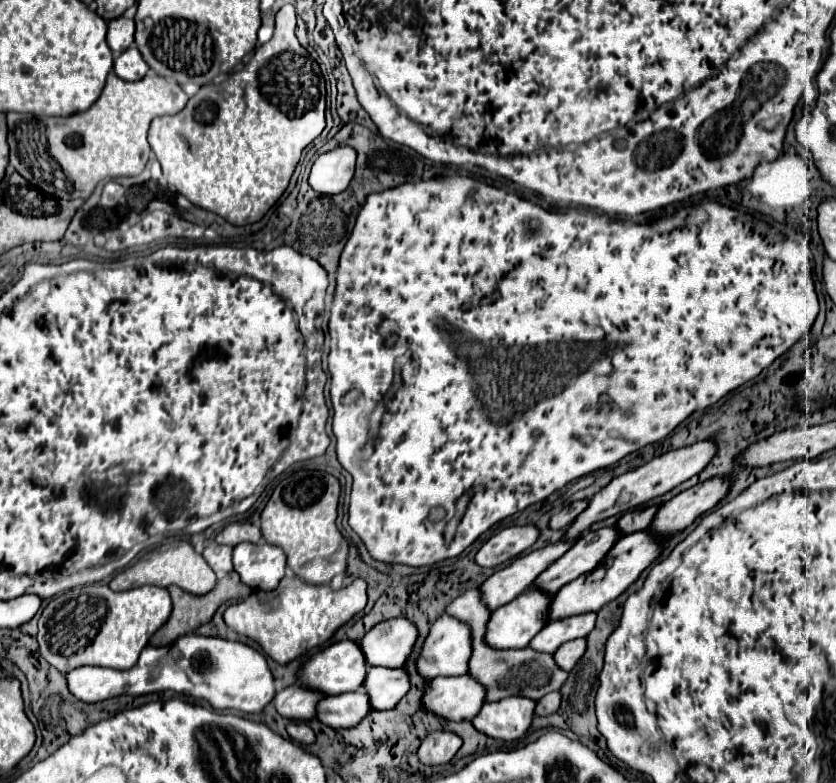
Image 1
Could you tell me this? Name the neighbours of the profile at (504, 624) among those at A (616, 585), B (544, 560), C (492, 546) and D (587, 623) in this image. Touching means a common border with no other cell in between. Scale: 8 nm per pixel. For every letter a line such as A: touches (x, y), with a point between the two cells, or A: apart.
A: touches (548, 608)
B: touches (509, 601)
C: apart
D: touches (538, 632)

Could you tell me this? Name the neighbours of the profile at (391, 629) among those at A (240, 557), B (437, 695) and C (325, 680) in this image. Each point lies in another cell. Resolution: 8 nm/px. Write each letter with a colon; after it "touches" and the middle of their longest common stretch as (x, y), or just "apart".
A: apart
B: apart
C: touches (362, 653)

